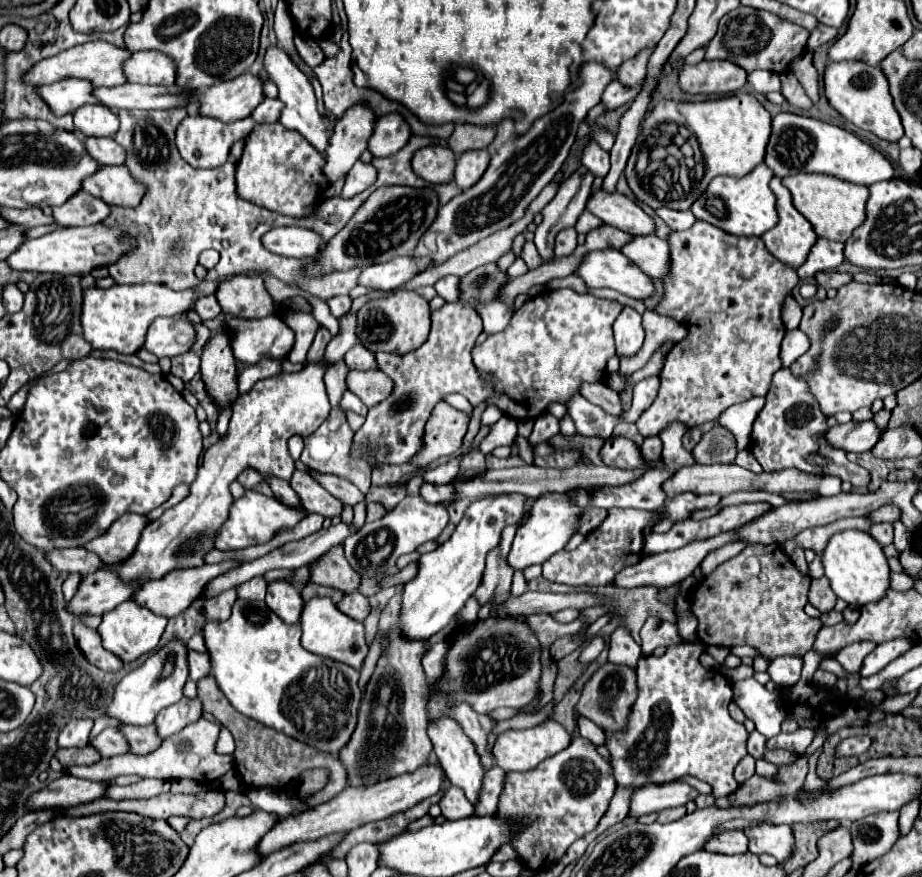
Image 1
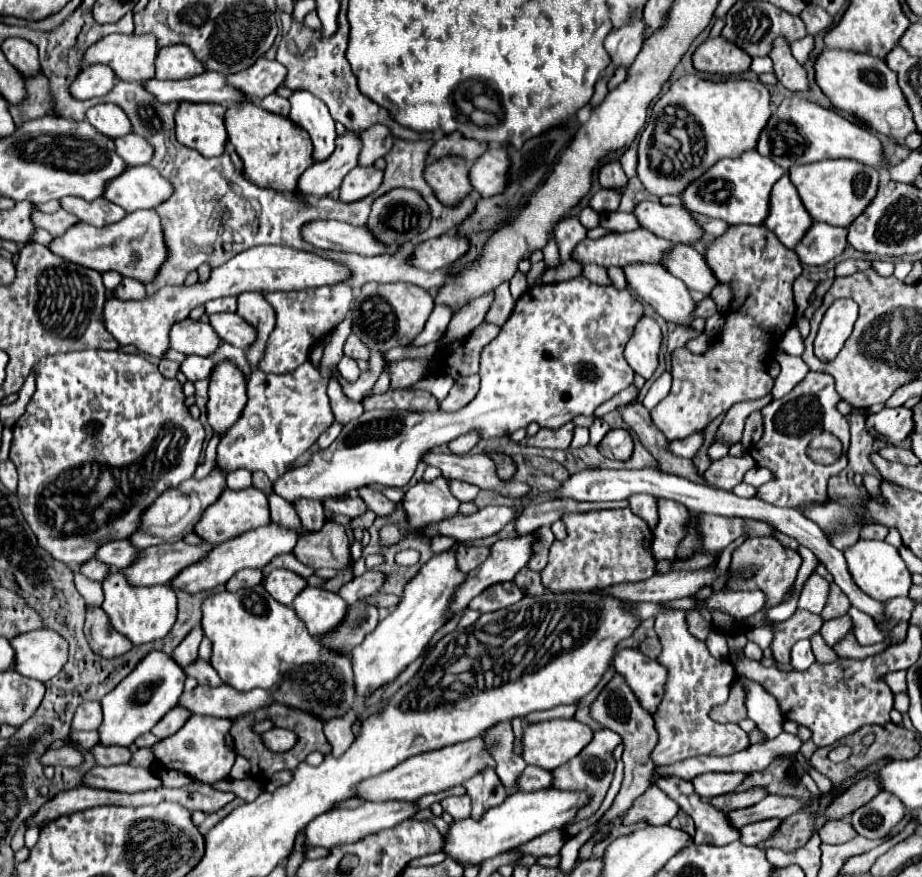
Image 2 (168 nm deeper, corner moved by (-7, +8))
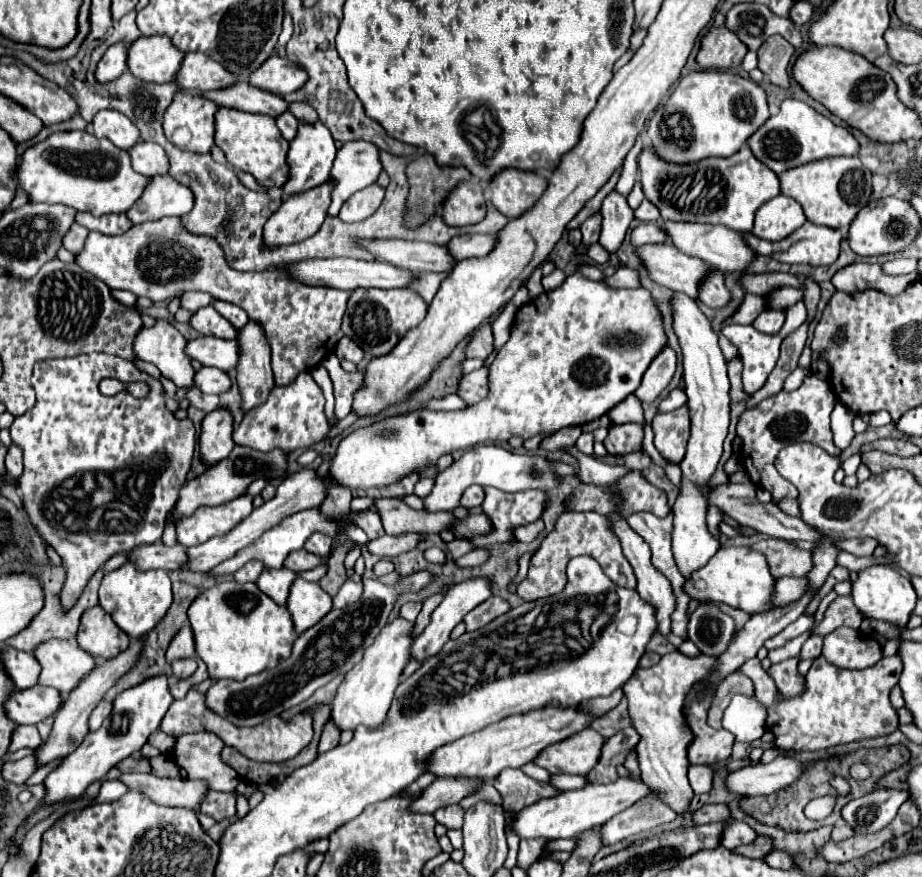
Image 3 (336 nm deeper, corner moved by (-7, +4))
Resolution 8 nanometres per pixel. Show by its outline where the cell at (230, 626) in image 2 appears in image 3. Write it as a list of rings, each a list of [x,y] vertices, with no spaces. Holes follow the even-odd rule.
[[[219,583],[203,591],[191,603],[187,615],[195,633],[197,657],[205,661],[209,677],[215,681],[243,681],[251,673],[261,673],[265,669],[277,667],[281,659],[287,659],[291,655],[295,637],[299,637],[299,633],[293,629],[287,607],[277,605],[253,583]]]

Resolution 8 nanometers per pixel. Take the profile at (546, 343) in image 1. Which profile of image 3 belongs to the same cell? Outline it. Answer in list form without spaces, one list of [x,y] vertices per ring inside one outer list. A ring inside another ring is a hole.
[[[573,273],[565,279],[563,285],[549,293],[541,293],[535,299],[529,299],[523,307],[517,309],[515,321],[511,327],[509,341],[497,351],[495,361],[489,367],[489,393],[483,401],[473,407],[459,411],[411,411],[403,415],[387,415],[369,423],[367,427],[357,427],[347,433],[331,459],[327,475],[317,475],[313,469],[301,469],[283,479],[277,487],[273,499],[265,501],[263,507],[253,509],[253,513],[241,521],[231,533],[223,537],[213,537],[211,541],[195,547],[187,547],[185,571],[205,573],[219,565],[221,561],[233,557],[239,549],[251,545],[267,529],[277,525],[283,517],[299,513],[303,509],[319,507],[327,493],[329,485],[339,485],[345,489],[383,489],[393,483],[399,483],[403,477],[411,475],[415,469],[425,465],[435,465],[437,459],[445,453],[465,451],[473,445],[485,441],[509,441],[519,435],[531,439],[535,435],[551,435],[569,425],[583,425],[603,413],[613,405],[621,403],[629,393],[633,393],[655,353],[663,349],[667,337],[663,333],[661,315],[649,291],[639,289],[611,289],[603,281],[585,279],[581,273]]]

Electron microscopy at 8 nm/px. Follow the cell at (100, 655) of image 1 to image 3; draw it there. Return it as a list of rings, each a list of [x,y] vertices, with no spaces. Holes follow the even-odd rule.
[[[99,605],[83,613],[77,641],[81,649],[101,659],[119,655],[131,643],[131,639],[113,623],[111,615],[105,613]]]

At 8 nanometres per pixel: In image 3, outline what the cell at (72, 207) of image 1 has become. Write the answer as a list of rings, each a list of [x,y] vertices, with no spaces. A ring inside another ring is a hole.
[[[77,213],[75,221],[89,231],[99,231],[103,235],[121,235],[133,225],[125,213],[111,213],[103,217],[93,217],[91,213]]]

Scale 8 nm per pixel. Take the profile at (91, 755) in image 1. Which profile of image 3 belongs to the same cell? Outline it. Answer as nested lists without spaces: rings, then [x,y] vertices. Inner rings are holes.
[[[127,757],[127,759],[123,759],[123,761],[117,763],[117,769],[119,769],[121,773],[135,773],[135,771],[145,771],[145,773],[147,773],[151,767],[149,767],[149,761],[147,761],[147,759]]]

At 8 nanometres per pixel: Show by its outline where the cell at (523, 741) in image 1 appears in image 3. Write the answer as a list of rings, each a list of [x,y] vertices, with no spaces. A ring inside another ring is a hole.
[[[591,727],[575,733],[575,737],[567,737],[559,743],[549,745],[535,757],[535,765],[553,773],[569,773],[569,775],[585,775],[599,761],[599,753],[603,747],[603,737]]]

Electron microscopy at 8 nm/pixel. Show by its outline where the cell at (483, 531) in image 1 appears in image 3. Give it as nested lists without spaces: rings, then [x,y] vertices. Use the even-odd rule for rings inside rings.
[[[397,617],[391,623],[387,623],[377,635],[375,643],[369,645],[369,649],[365,649],[363,659],[343,677],[337,695],[331,703],[331,719],[341,731],[355,729],[359,725],[377,727],[385,721],[387,709],[393,699],[393,691],[401,683],[401,673],[405,665],[411,661],[411,647],[415,643],[413,627],[415,623],[405,621],[403,617]]]

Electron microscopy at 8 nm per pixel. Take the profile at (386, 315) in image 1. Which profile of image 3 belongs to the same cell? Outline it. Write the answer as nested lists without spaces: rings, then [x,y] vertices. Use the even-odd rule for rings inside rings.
[[[355,289],[347,303],[347,311],[343,317],[343,333],[351,337],[367,355],[381,357],[391,353],[401,337],[407,331],[417,327],[427,315],[427,303],[413,289]]]

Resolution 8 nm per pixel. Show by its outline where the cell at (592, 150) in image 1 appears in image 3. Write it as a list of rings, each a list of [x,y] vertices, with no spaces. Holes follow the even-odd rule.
[[[611,191],[601,205],[601,213],[603,213],[603,229],[601,229],[601,237],[599,243],[609,251],[615,253],[621,245],[621,241],[625,239],[625,233],[629,229],[629,223],[633,219],[633,209],[627,203],[627,197],[621,195],[619,191]]]

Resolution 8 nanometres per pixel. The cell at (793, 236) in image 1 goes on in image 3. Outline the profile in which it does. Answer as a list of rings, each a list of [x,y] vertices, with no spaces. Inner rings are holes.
[[[777,195],[759,207],[751,233],[767,241],[781,241],[795,233],[803,223],[805,215],[795,199],[787,195]]]

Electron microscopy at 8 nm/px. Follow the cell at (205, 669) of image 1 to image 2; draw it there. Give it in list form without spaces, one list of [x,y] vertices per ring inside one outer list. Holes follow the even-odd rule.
[[[195,627],[191,629],[185,639],[175,647],[173,651],[173,659],[179,667],[185,667],[185,665],[191,665],[195,659],[197,659],[197,649],[199,649],[199,643],[203,639],[203,629],[201,627]]]

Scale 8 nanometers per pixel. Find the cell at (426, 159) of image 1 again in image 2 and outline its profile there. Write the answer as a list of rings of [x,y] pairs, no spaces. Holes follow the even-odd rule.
[[[443,157],[433,163],[429,161],[425,167],[425,181],[431,185],[435,197],[447,207],[459,205],[459,201],[473,191],[469,165],[457,157]]]

